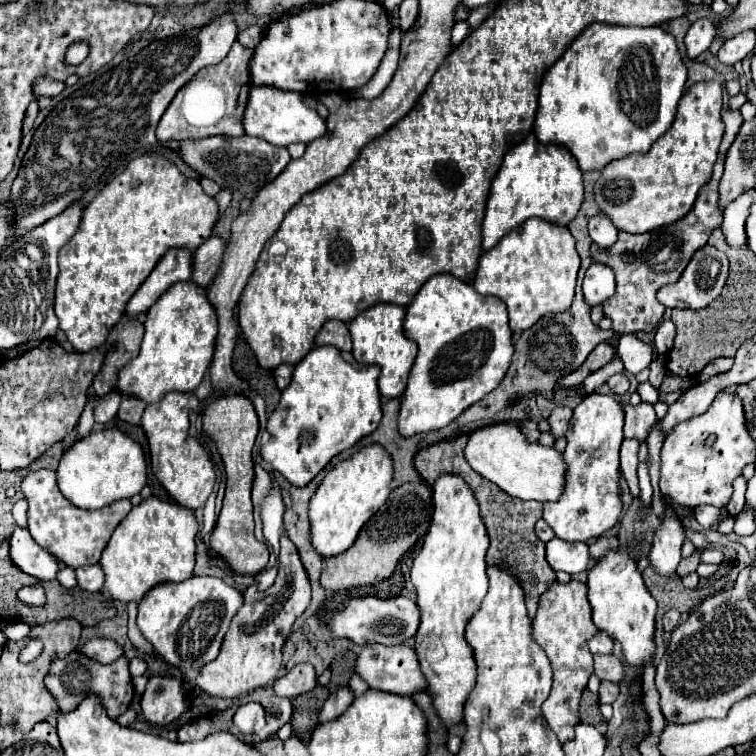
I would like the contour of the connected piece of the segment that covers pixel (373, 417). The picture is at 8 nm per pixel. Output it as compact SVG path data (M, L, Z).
M332 345L314 347L300 363L296 363L290 385L282 391L278 407L272 411L268 419L270 441L262 445L262 459L266 459L274 471L280 471L292 485L304 487L308 485L326 465L328 461L350 449L358 439L372 433L382 419L380 393L378 393L378 367L362 365L354 361L350 353L342 353Z

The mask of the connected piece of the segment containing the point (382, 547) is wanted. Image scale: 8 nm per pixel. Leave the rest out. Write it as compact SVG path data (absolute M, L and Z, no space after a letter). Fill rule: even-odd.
M406 483L396 487L386 505L378 509L378 513L364 525L358 533L358 539L346 553L338 557L326 557L324 569L320 575L320 585L328 593L348 591L352 587L362 587L370 583L378 583L388 579L402 559L402 555L426 535L432 521L432 489L426 483Z

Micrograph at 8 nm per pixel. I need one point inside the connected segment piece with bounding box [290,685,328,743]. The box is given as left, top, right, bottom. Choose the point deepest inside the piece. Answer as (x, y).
(306, 707)

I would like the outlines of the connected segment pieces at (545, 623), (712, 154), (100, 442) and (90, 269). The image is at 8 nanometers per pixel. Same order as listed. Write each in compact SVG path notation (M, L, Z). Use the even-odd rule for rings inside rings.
M570 581L566 585L554 583L548 591L542 593L538 613L534 617L532 637L546 651L552 671L554 683L550 697L542 703L542 713L548 727L558 735L560 743L574 737L574 725L578 719L578 703L580 695L588 683L592 673L592 653L586 641L596 635L598 627L592 621L592 609L588 603L588 585L582 581Z
M718 81L696 83L684 91L672 127L644 155L614 159L596 183L596 203L618 231L646 233L680 221L694 205L700 187L712 177L722 141L722 87Z
M102 429L80 439L64 453L56 469L60 491L68 501L82 509L100 509L118 499L140 493L148 479L148 465L142 447L120 429Z
M162 153L132 159L128 167L88 203L78 231L70 243L60 249L60 273L56 283L54 311L60 321L60 329L66 333L66 339L72 343L72 347L76 351L90 351L100 347L106 341L110 329L124 315L130 297L144 283L166 249L182 245L196 249L212 235L216 217L218 205L214 197L208 197L200 183L194 177L184 175L172 159L164 157Z

